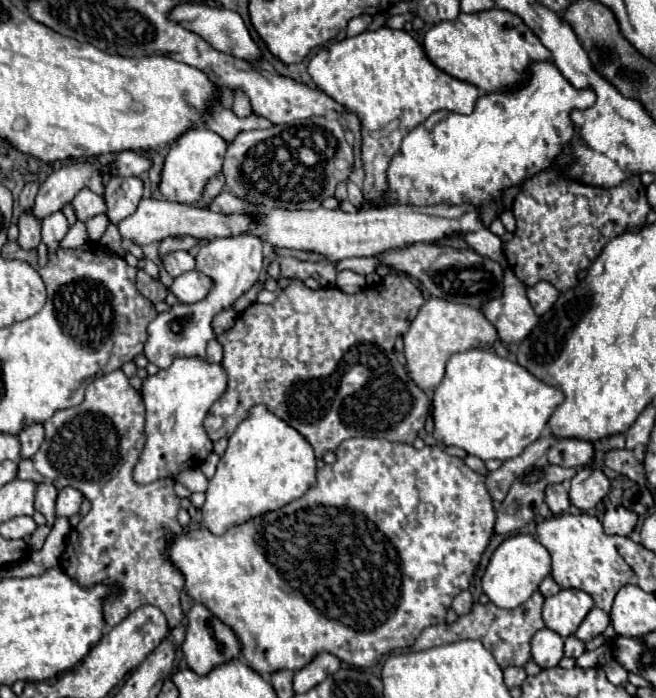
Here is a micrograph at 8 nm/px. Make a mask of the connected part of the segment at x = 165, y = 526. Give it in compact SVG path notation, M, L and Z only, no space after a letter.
M122 369L110 371L106 375L94 377L86 387L84 401L78 407L56 411L44 423L44 429L46 429L46 437L38 453L32 455L30 459L20 459L18 477L30 479L36 483L60 483L62 479L62 487L70 485L74 489L80 489L84 497L90 499L92 503L90 513L68 535L70 541L62 555L64 561L60 561L64 571L70 577L78 579L84 587L92 587L94 583L100 583L100 581L120 585L120 593L116 593L104 605L104 619L108 627L116 627L122 619L126 619L132 611L136 611L142 605L160 607L166 613L170 627L180 625L184 621L184 613L180 609L180 591L184 587L184 579L164 557L166 535L182 531L180 523L176 521L180 499L172 487L174 479L160 479L152 485L138 485L132 477L134 461L136 457L140 457L146 441L144 403L140 393L130 385Z

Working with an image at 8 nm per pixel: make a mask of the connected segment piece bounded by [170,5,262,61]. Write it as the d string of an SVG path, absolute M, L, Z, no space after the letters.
M178 5L170 15L172 15L174 21L178 21L186 29L198 33L214 49L218 49L218 51L222 51L226 55L232 55L232 57L244 59L244 61L262 59L258 45L250 37L250 31L248 31L246 23L242 21L242 17L236 11L230 11L230 9L212 9L212 7L206 7L206 5Z

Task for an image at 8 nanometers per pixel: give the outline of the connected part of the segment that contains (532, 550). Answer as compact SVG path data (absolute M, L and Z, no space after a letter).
M516 535L506 539L492 555L486 573L482 577L482 589L490 597L490 601L498 607L512 609L530 599L534 591L538 591L540 581L550 575L550 553L548 549L532 535Z

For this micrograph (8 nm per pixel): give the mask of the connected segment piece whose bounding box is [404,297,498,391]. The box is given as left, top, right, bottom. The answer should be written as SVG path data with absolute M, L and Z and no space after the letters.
M430 297L418 311L408 333L404 335L404 355L408 361L408 373L416 385L424 391L436 389L444 377L444 365L452 353L468 351L498 339L494 325L484 317L480 309L444 301L440 297Z

